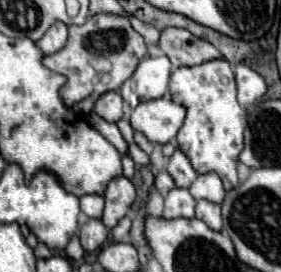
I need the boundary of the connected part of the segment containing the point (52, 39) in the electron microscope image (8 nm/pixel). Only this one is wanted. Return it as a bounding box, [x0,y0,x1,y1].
[37,22,69,54]

